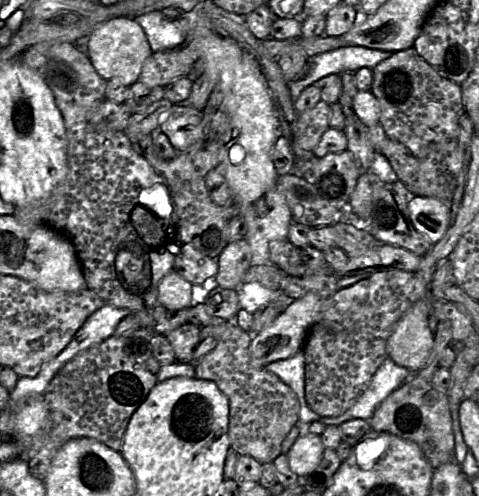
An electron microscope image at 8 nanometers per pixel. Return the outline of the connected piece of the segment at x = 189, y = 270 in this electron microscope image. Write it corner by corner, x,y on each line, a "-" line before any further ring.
183,244
175,256
172,270
192,284
213,281
218,273
218,261
210,258
190,244

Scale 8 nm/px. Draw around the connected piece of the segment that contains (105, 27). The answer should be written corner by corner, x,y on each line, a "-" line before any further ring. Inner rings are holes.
112,18
99,24
87,43
87,56
97,74
105,81
117,80
128,87
138,81
143,63
151,54
147,37
134,18

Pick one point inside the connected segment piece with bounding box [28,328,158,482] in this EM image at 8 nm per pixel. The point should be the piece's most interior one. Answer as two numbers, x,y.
94,395

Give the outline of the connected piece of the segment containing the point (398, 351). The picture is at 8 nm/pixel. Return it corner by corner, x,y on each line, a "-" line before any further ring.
415,303
401,317
387,340
388,358
411,373
426,365
434,346
428,316
427,304

